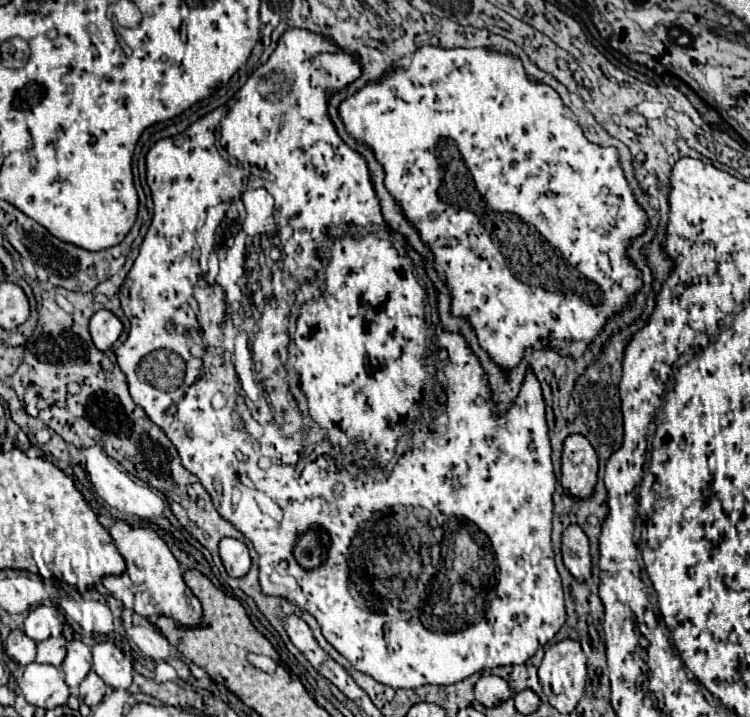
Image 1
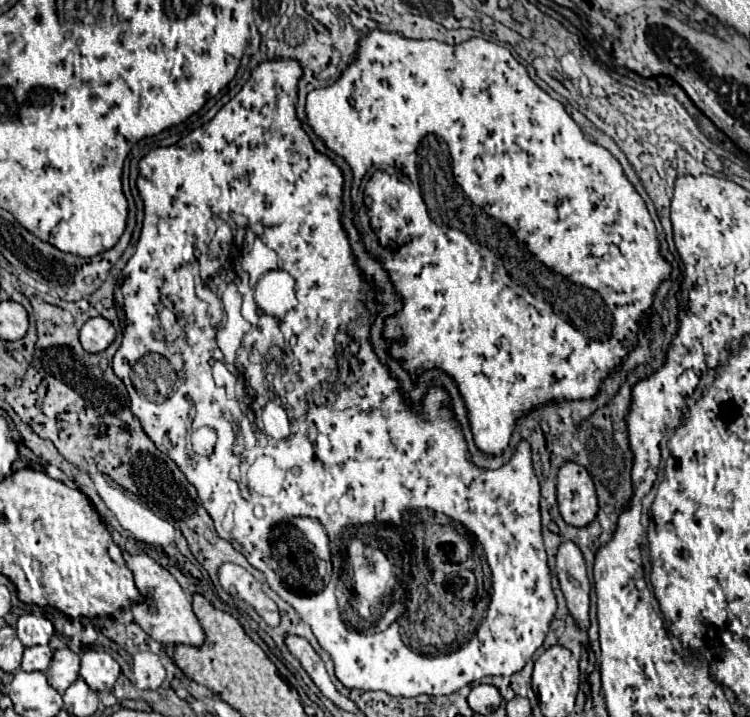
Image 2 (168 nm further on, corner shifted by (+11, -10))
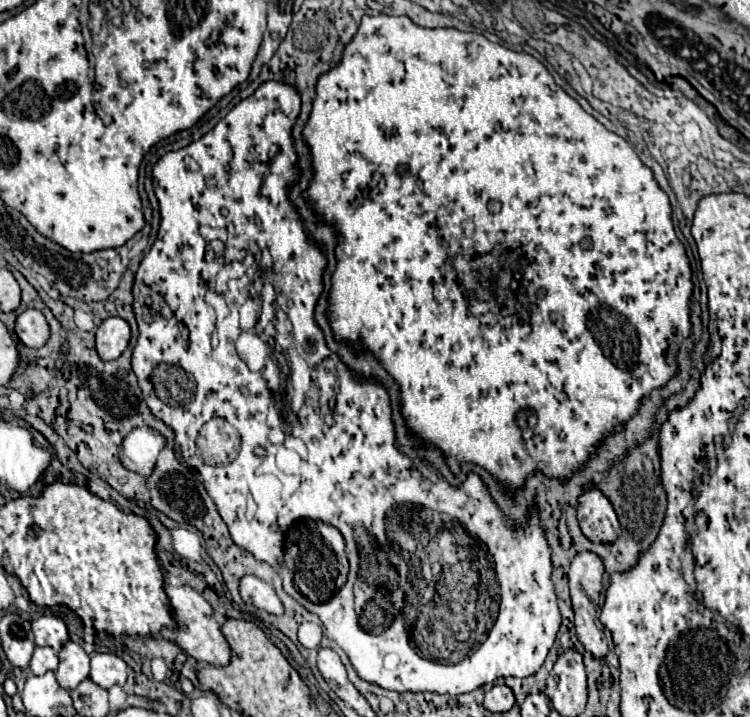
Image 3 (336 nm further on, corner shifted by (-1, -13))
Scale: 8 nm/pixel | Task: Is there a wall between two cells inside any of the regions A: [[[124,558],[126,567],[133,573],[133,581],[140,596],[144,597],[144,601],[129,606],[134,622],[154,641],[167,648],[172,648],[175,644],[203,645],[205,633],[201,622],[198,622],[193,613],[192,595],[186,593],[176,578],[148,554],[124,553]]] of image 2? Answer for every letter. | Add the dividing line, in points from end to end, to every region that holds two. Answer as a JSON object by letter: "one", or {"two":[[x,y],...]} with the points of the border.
{"A":"one"}

